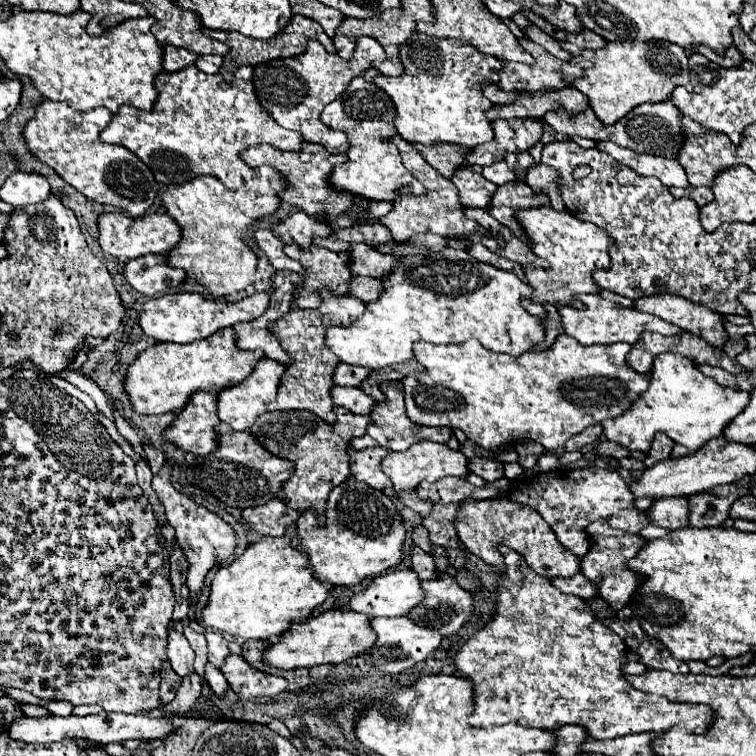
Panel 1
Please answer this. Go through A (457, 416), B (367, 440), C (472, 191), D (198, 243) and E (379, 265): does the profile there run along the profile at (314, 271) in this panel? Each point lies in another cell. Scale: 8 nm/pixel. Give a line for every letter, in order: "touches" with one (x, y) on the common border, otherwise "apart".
A: apart
B: apart
C: apart
D: apart
E: touches (351, 264)

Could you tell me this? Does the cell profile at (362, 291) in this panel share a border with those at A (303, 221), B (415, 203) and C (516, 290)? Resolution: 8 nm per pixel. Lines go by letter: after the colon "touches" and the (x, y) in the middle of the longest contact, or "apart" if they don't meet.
A: apart
B: apart
C: touches (379, 294)

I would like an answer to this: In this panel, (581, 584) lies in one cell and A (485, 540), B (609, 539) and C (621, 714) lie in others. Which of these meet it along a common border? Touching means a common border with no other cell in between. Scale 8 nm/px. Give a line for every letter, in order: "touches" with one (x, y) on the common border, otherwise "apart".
A: touches (566, 577)
B: touches (591, 582)
C: touches (567, 593)

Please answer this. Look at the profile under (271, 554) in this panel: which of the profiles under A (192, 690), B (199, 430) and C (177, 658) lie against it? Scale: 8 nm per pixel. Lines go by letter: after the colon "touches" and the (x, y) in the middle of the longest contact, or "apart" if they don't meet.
A: apart
B: apart
C: apart

